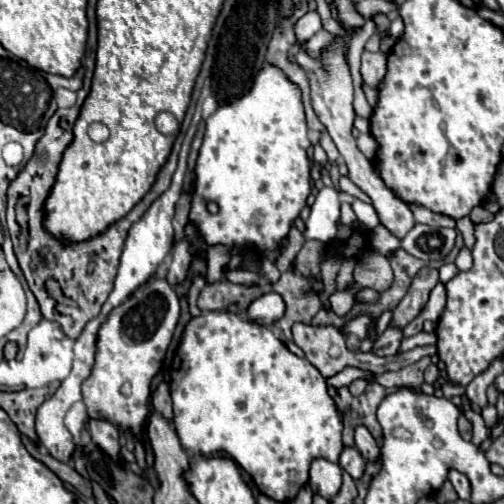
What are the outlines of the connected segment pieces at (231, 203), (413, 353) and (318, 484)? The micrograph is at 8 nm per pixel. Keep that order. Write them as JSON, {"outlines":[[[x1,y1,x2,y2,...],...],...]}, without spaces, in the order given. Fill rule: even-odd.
{"outlines":[[[266,64,264,70,256,76,256,82,252,86,252,90,234,100,232,104,228,106,220,106,208,120,206,120,206,132,204,132,204,142,202,142,202,148,200,148,200,154,198,154,198,160,196,160,196,190,194,190,194,196,192,196,192,210,190,210,190,222,196,224,196,228,200,230,202,238,208,242,208,244,226,244,232,248,234,254,238,254,238,250,242,246,254,246,262,252,266,252,270,256,270,260,274,262,276,256,280,254,280,248,278,248,278,242,288,234,290,230,290,224,298,218,298,214,302,212,302,208,306,206,306,198,310,194,310,164,308,164,308,158,306,158,306,148,310,146,310,140,308,140,308,128,306,128,306,118,304,118,304,108,302,108,302,100,300,100,300,90,298,86,294,86,278,68]],[[296,322,292,326,292,334,294,334,294,344,304,350,306,360,312,366,316,366,324,378,334,376,336,372,344,370,346,366,356,366,360,370,372,370,374,374,382,374,382,372,388,372,388,370,400,370,408,364,418,362,424,356,434,356,436,354,436,346,418,346,418,348,412,348,408,352,398,352,394,356,384,356,384,358,376,356,374,352,366,352,366,354,364,352,350,352,346,342,344,342,344,336,334,326,314,326,314,324]],[[314,458,310,464,308,484,316,494,334,496,342,486,342,468,336,462,328,462,326,458]]]}

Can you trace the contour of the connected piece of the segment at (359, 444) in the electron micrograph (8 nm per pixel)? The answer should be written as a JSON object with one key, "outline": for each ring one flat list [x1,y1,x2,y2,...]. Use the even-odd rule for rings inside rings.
{"outline":[[356,426,356,430,354,430,354,442,356,442,356,448,360,450,360,454,366,460,376,460,376,456,380,454,380,450,376,446,376,440,372,438,372,434,368,432,366,426]]}

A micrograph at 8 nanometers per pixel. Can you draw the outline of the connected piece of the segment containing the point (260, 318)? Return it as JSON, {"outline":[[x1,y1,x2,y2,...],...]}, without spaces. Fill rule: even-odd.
{"outline":[[268,292,258,296,248,306,248,320,258,322,262,326,274,326,284,316,286,304,278,292]]}

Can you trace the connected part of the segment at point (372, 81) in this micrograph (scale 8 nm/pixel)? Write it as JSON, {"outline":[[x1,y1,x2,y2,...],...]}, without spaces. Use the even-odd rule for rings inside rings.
{"outline":[[364,52,360,72,362,72,364,84,378,90,384,82,384,76,386,76,386,54,384,52,376,52,376,54]]}

